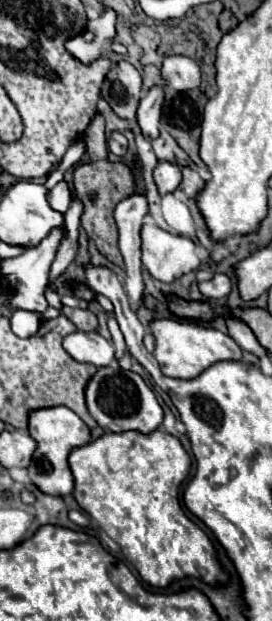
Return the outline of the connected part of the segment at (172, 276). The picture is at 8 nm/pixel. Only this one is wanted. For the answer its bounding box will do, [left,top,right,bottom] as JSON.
[141,216,201,282]

